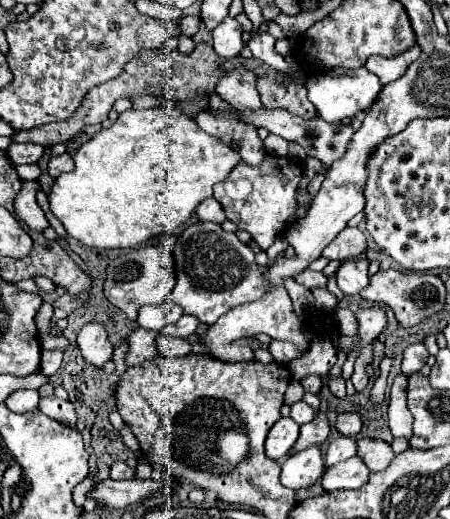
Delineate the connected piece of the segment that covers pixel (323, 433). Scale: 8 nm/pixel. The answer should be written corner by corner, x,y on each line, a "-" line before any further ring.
317,414
315,420
301,426
301,434
299,434
295,446
291,448
291,454
299,452
299,450
305,450
305,448
311,448
311,446
317,446
317,444
323,444
329,438
329,432
331,430
329,430
327,416

